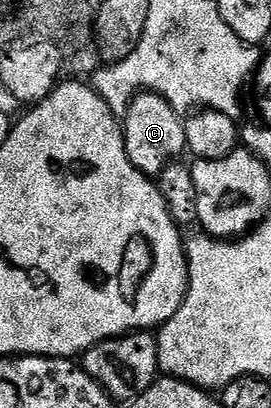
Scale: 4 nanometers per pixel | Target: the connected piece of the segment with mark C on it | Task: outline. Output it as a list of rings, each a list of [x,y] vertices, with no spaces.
[[[143,91],[135,95],[124,116],[124,134],[128,161],[140,173],[158,177],[166,166],[186,151],[186,124],[183,116],[168,100],[155,91]]]

